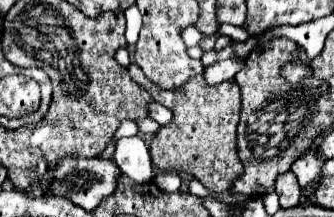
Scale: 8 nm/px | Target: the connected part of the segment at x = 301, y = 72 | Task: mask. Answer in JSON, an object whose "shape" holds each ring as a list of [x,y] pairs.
{"shape":[[[286,64],[286,66],[282,68],[282,76],[284,76],[290,84],[302,82],[302,78],[306,78],[308,74],[310,74],[310,70],[308,70],[306,66],[302,66],[302,64]]]}

